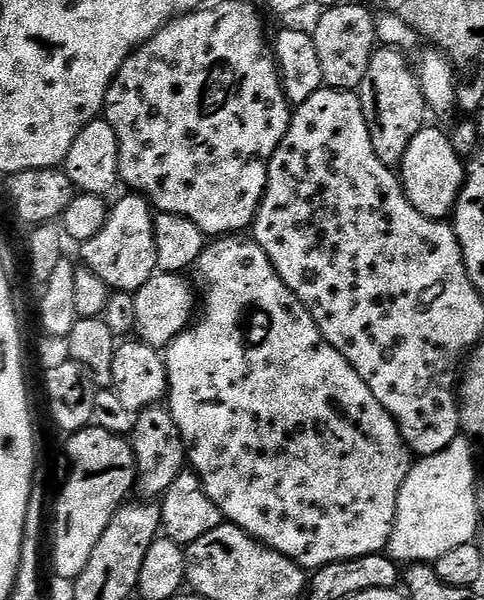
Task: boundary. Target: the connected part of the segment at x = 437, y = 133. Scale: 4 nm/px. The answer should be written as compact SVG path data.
M425 127L413 135L413 143L409 143L409 151L405 151L401 166L401 184L409 203L413 203L421 215L447 219L452 216L459 192L463 189L465 161L459 158L454 143L446 137L448 134L442 128L434 128Z

